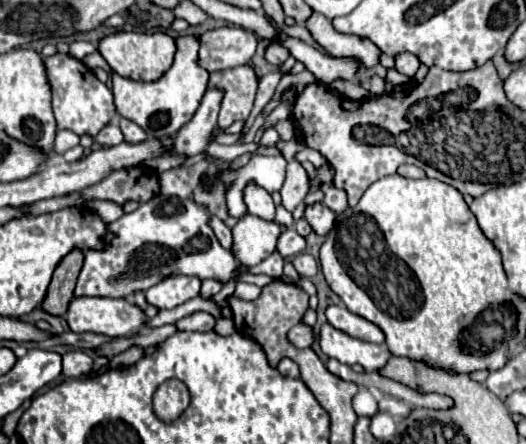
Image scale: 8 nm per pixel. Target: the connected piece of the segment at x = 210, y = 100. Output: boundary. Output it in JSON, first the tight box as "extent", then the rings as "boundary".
{"extent":[174,88,224,156],"boundary":[[[222,88],[206,90],[200,110],[196,110],[192,122],[188,122],[188,126],[184,126],[184,130],[178,130],[174,136],[176,150],[180,150],[180,154],[196,156],[208,146],[208,138],[216,130],[216,120],[218,120],[222,98],[224,98]]]}

